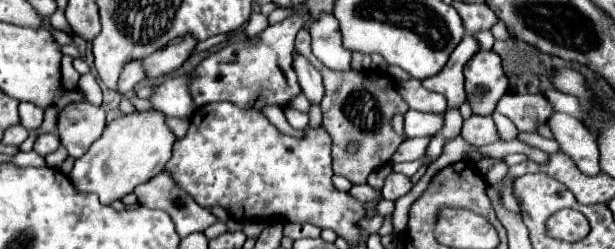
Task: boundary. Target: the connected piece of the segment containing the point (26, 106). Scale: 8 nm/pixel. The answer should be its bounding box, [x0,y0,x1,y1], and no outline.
[18,102,44,130]

